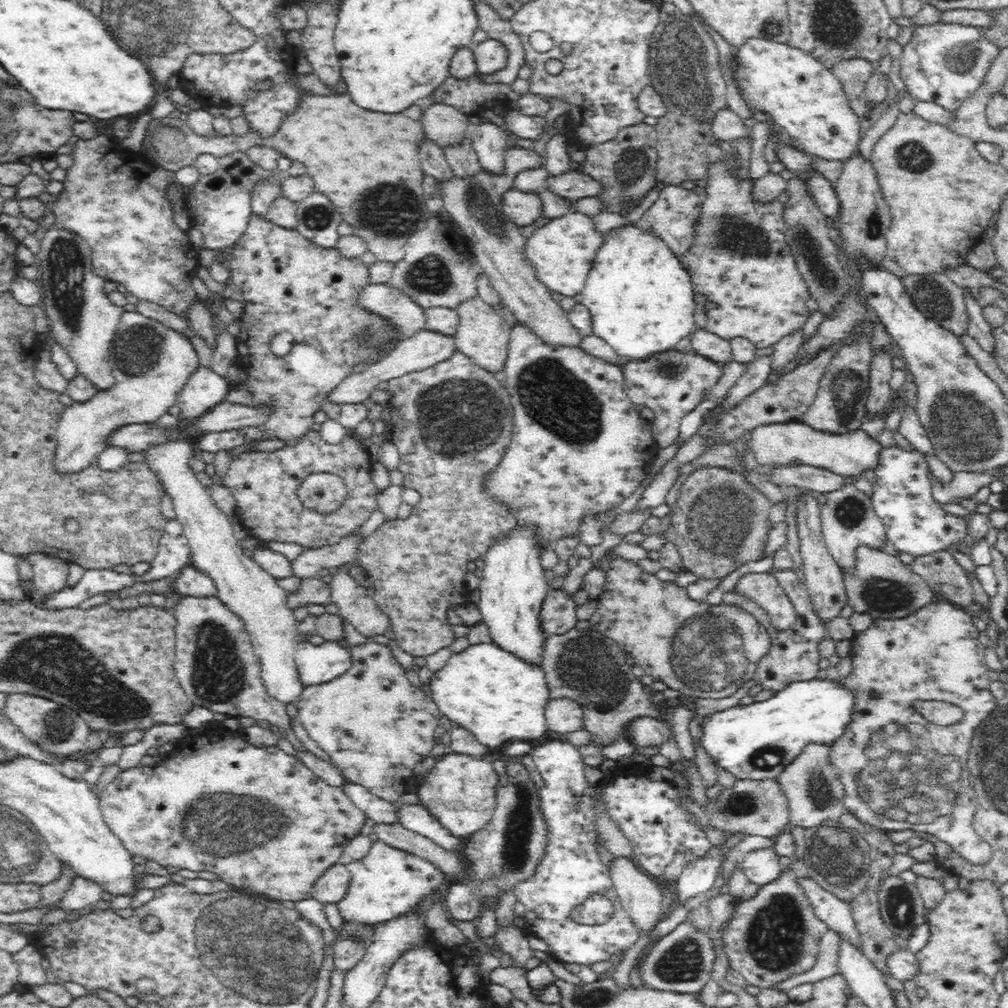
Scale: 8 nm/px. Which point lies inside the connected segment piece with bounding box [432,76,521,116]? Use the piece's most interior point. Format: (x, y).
(467, 95)

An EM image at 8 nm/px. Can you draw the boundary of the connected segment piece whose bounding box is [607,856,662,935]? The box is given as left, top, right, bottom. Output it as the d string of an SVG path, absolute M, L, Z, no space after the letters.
M616 856L610 864L611 882L619 902L642 929L642 935L650 934L660 920L662 893L661 882L639 867L638 860Z

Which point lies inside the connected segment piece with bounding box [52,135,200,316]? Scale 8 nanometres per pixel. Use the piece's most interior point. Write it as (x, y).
(134, 242)

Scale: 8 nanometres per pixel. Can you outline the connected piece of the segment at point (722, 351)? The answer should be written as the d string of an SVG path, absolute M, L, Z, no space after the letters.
M705 327L696 328L690 333L685 339L685 344L700 355L710 357L712 362L720 366L725 367L733 361L730 341L708 331Z

